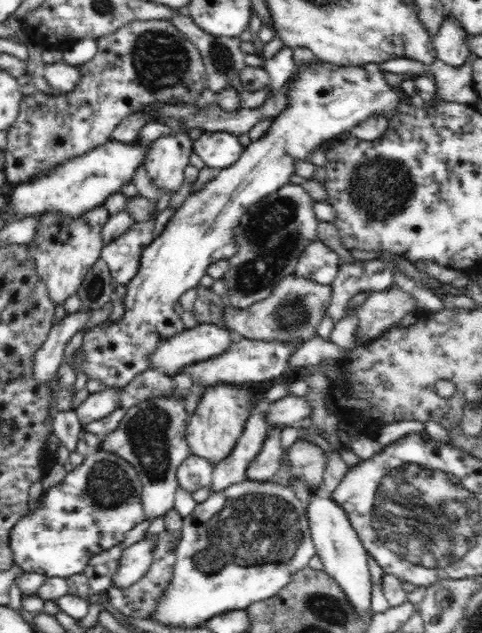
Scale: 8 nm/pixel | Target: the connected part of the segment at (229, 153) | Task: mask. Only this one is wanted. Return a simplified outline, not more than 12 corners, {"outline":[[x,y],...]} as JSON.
{"outline":[[203,132],[192,150],[211,169],[239,160],[243,146],[227,132]]}

